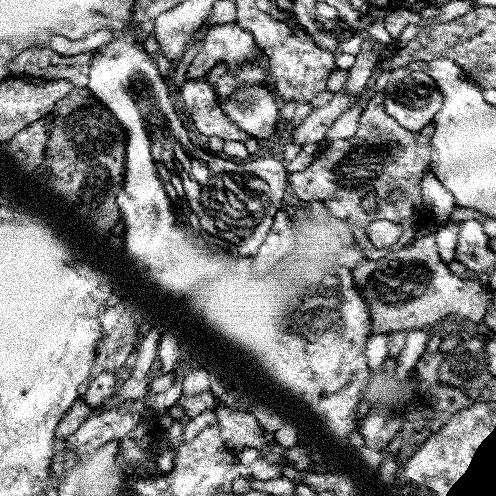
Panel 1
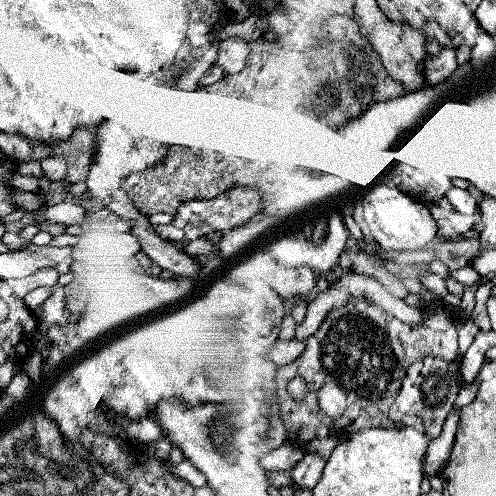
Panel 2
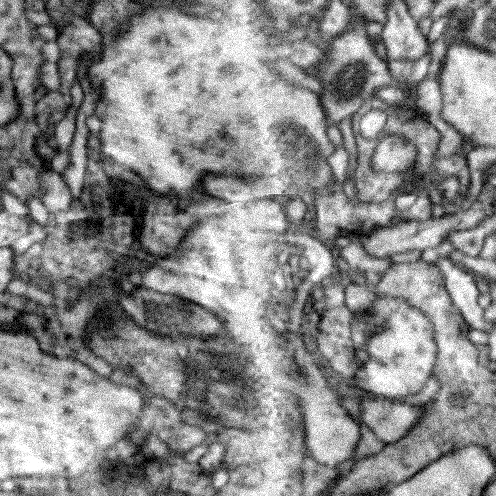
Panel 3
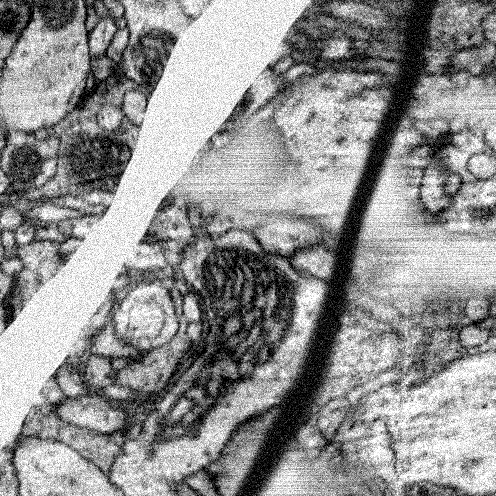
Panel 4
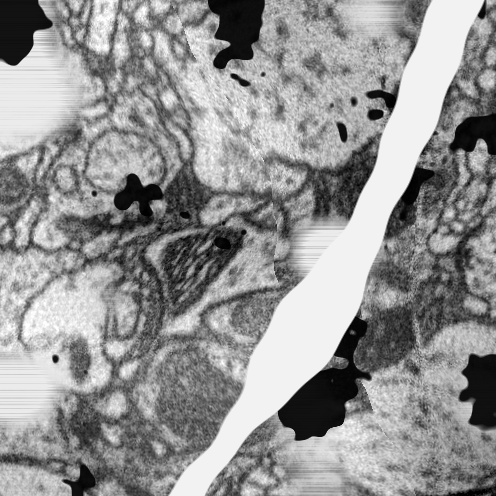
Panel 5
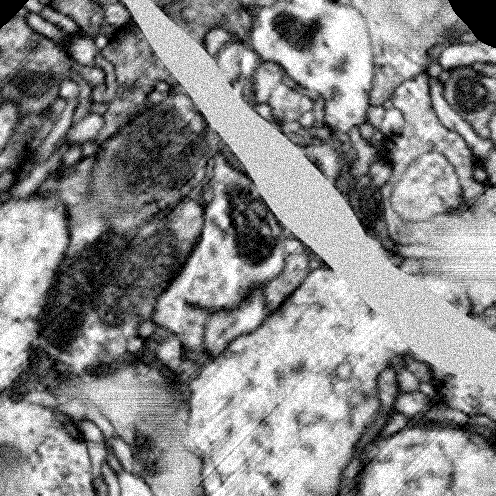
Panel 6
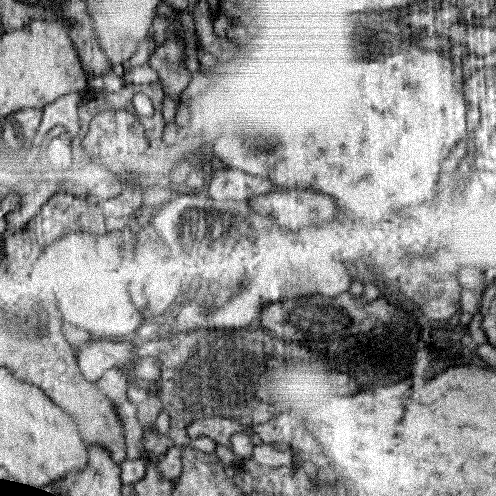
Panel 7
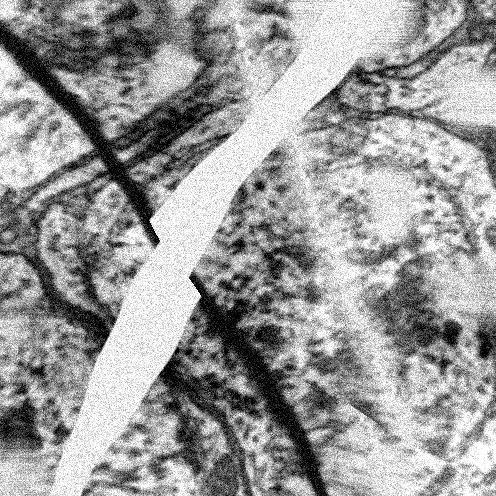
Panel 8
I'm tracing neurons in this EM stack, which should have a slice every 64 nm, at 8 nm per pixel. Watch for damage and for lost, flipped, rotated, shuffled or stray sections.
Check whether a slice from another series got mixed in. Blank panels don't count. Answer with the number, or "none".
8

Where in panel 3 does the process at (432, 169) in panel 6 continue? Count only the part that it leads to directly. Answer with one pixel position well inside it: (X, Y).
(392, 155)

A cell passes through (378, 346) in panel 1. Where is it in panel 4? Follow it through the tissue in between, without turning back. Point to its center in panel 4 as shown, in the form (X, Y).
(298, 71)

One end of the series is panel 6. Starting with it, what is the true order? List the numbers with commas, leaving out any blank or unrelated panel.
6, 5, 7, 3, 1, 4, 2

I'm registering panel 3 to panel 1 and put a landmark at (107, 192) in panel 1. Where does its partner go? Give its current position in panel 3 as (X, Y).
(235, 360)

